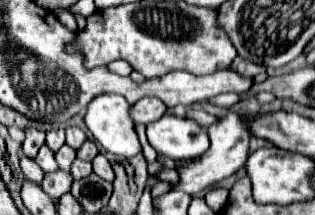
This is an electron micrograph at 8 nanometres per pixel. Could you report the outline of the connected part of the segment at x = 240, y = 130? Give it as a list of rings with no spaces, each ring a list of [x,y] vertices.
[[[229,113],[219,123],[211,125],[209,137],[211,137],[211,147],[201,157],[197,157],[197,159],[193,159],[177,169],[179,181],[173,185],[173,191],[185,191],[189,195],[197,195],[201,191],[215,187],[219,181],[231,177],[233,173],[237,173],[245,165],[251,135],[247,131],[247,125],[241,121],[241,117],[237,113]]]

